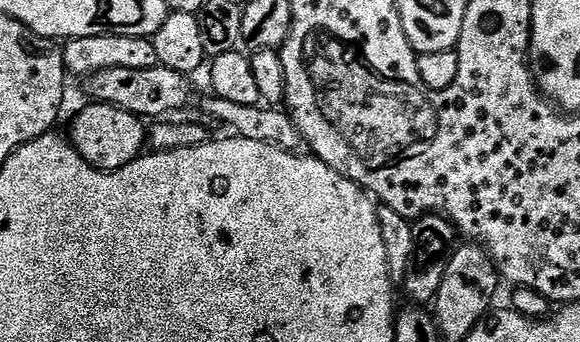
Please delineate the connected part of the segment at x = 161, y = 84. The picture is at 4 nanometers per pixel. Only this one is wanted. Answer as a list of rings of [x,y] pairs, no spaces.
[[[157,66],[132,70],[131,68],[108,68],[84,78],[85,93],[94,102],[114,105],[142,119],[165,119],[176,109],[181,109],[193,97],[193,85],[184,73]]]

